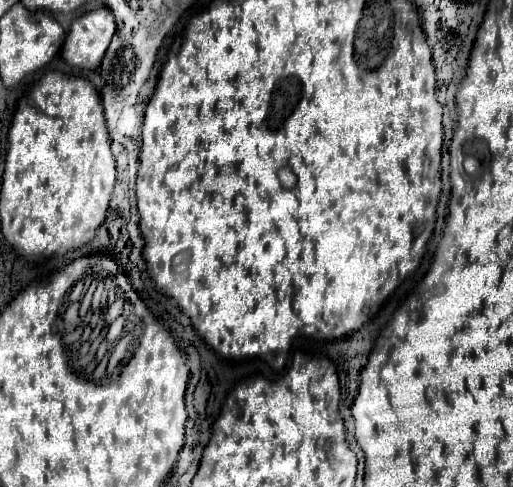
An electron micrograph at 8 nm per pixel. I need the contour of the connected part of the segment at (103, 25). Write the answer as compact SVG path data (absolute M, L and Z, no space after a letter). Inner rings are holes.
M106 8L76 18L66 36L62 58L80 70L96 70L116 32L114 16Z

